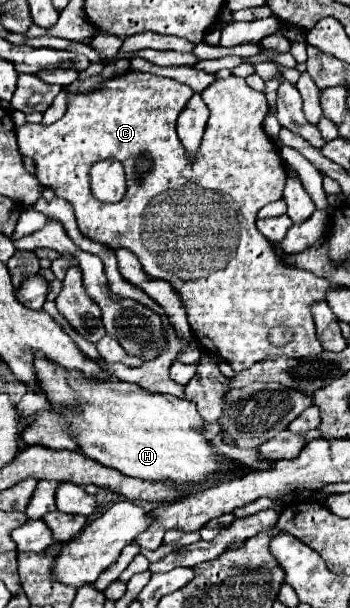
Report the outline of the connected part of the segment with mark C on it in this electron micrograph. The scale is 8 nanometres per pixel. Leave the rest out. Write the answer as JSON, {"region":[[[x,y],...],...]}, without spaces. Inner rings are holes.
{"region":[[[126,72],[122,76],[104,80],[96,92],[70,94],[68,110],[58,122],[48,126],[28,122],[22,124],[16,130],[18,148],[22,156],[34,160],[36,178],[40,184],[52,188],[58,198],[64,198],[72,204],[78,228],[86,238],[110,246],[112,250],[128,248],[138,256],[144,272],[150,278],[168,280],[176,288],[186,306],[188,322],[194,336],[198,338],[198,344],[208,352],[222,356],[236,372],[246,370],[268,356],[314,356],[322,350],[322,346],[316,338],[312,306],[326,300],[326,294],[334,288],[334,282],[316,276],[310,270],[288,266],[284,262],[284,254],[278,254],[256,228],[256,212],[268,202],[282,198],[284,182],[288,178],[276,144],[262,130],[262,120],[268,114],[266,96],[252,90],[240,76],[214,80],[206,90],[202,90],[200,96],[210,110],[210,118],[196,160],[190,160],[178,140],[176,118],[192,94],[194,90],[190,86],[172,78],[146,72]],[[104,158],[116,158],[126,168],[128,192],[116,204],[104,204],[96,200],[90,194],[88,176],[84,176],[84,172],[88,172],[96,160]],[[142,158],[152,162],[146,172],[138,170]],[[250,218],[252,240],[248,236]],[[274,326],[294,330],[292,340],[284,346],[272,346],[268,334]]]}

